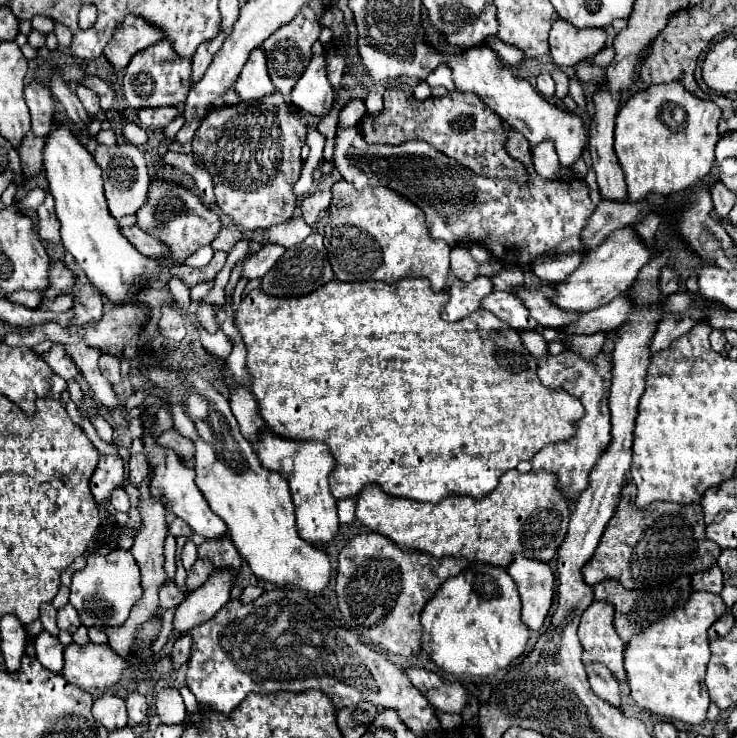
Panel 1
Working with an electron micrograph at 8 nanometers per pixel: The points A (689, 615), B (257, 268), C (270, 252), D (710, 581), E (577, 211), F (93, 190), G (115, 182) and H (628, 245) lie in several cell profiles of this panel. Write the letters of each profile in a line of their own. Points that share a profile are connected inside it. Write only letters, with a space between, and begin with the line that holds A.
A
B C
D
E
F
G
H

